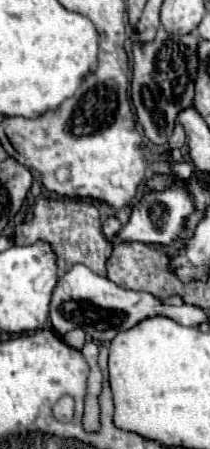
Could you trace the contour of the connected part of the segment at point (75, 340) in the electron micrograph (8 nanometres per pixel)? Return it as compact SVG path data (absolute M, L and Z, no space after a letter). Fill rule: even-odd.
M82 329L70 331L70 333L64 335L64 341L66 341L66 345L70 345L72 349L82 349L82 345L84 345L84 331L82 331Z

